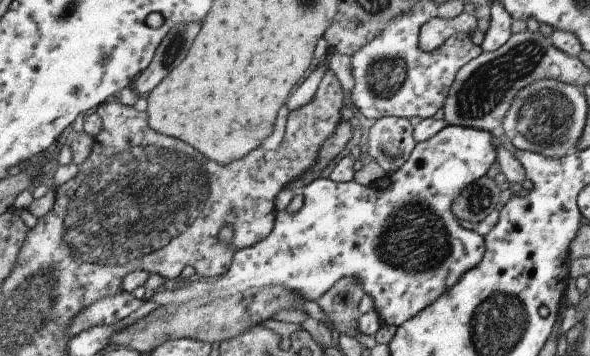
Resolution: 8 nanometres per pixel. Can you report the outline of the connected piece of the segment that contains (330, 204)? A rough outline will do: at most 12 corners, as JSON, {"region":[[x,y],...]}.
{"region":[[446,125],[371,185],[316,178],[216,282],[100,298],[67,335],[146,301],[359,280],[384,325],[485,249],[449,206],[495,162]]}

